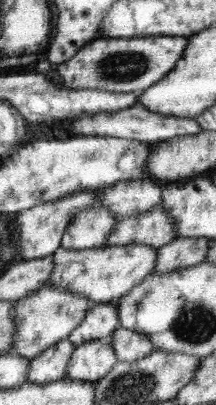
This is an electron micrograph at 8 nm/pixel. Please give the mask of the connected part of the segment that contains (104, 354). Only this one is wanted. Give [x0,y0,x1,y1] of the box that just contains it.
[67,338,117,382]

